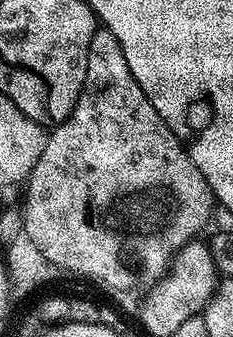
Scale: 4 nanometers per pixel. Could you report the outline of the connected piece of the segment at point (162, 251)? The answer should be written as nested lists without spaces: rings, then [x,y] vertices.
[[[102,26],[96,27],[93,34],[93,42],[89,42],[89,58],[87,59],[87,73],[83,83],[83,92],[77,98],[69,118],[64,124],[56,124],[50,129],[45,150],[41,150],[41,158],[37,158],[37,166],[33,166],[30,176],[25,181],[27,197],[23,200],[23,224],[22,231],[26,239],[31,239],[31,244],[51,264],[59,268],[68,268],[87,280],[96,280],[104,284],[112,293],[116,293],[121,287],[126,287],[132,281],[138,281],[143,286],[152,284],[155,279],[167,272],[172,258],[191,241],[194,241],[199,231],[206,224],[210,225],[213,213],[217,208],[215,195],[211,193],[211,187],[194,162],[191,161],[191,153],[185,147],[182,140],[169,130],[169,126],[153,110],[153,102],[145,98],[145,90],[133,78],[133,70],[129,70],[129,62],[125,62],[125,50],[121,50],[121,42],[117,42],[116,36]]]

